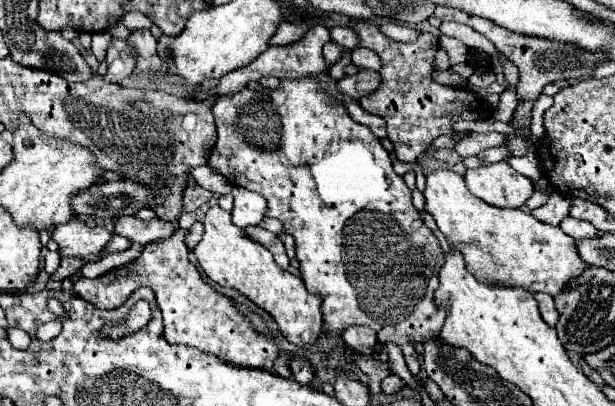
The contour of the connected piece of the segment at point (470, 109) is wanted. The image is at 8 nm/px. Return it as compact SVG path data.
M357 20L349 22L349 26L359 34L361 46L371 48L381 58L381 86L373 94L359 100L361 108L385 118L389 140L393 142L395 154L401 162L415 162L417 156L441 134L451 132L451 124L455 120L481 120L485 118L485 102L475 98L467 90L447 88L431 82L433 60L440 47L439 38L431 32L423 32L417 42L403 44L393 42L385 34L377 30L375 24Z

